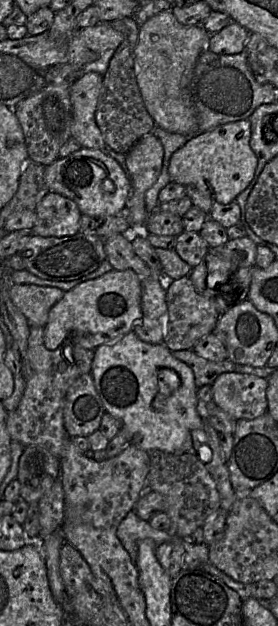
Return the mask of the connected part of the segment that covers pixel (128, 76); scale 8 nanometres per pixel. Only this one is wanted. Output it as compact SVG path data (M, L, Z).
M134 17L120 18L109 24L122 33L123 41L115 51L103 76L95 119L106 146L126 155L144 135L153 132L155 123L145 107L134 71L134 49L139 36L139 26Z

